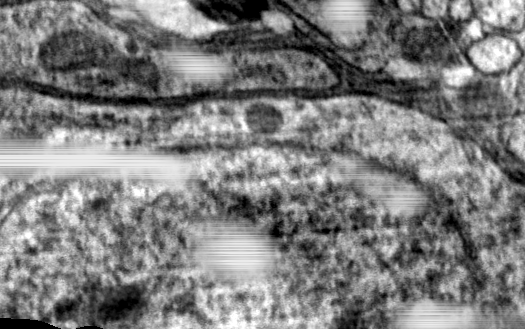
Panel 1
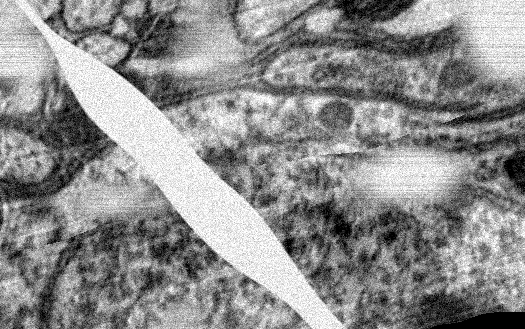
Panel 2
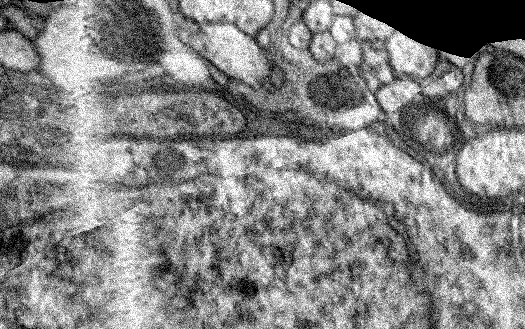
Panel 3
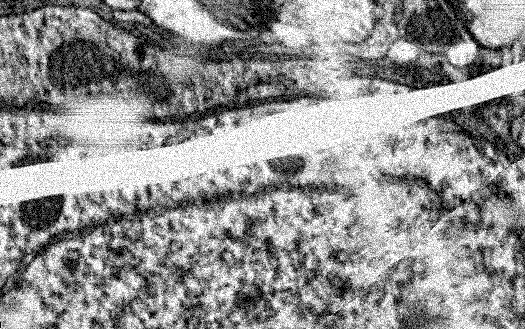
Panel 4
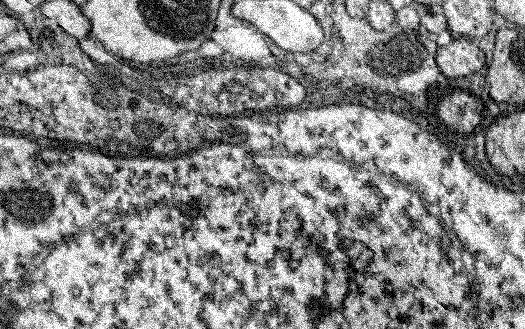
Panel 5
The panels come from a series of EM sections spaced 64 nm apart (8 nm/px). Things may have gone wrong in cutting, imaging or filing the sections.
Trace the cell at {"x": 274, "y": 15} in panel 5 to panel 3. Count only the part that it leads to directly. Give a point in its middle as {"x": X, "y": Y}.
{"x": 233, "y": 53}

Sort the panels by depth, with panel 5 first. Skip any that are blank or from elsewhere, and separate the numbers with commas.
5, 3, 2, 1, 4

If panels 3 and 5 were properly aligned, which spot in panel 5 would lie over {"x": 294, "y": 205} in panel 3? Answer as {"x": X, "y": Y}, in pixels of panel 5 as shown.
{"x": 326, "y": 195}

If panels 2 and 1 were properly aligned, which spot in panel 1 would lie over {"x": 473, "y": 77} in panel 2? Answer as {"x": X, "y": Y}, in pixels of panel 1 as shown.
{"x": 122, "y": 72}

